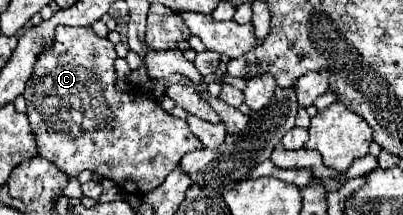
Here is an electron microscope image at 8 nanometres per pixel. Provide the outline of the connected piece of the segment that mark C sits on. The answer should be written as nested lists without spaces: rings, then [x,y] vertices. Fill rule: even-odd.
[[[59,26],[55,30],[55,44],[39,56],[33,76],[27,82],[23,94],[27,100],[27,116],[37,138],[39,156],[51,160],[67,176],[77,176],[83,170],[91,170],[103,178],[109,178],[127,194],[145,196],[163,184],[167,174],[177,168],[179,160],[187,152],[205,146],[187,128],[185,120],[171,116],[155,98],[137,88],[129,92],[117,90],[117,74],[113,68],[115,58],[115,46],[107,38],[99,38],[91,26]]]

